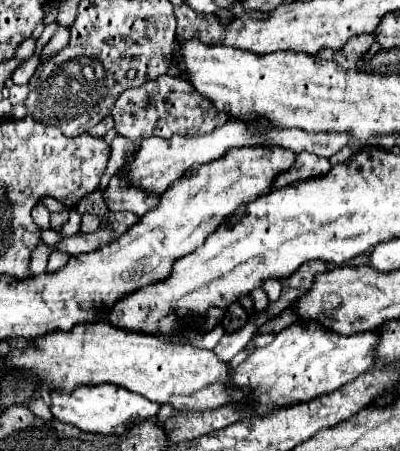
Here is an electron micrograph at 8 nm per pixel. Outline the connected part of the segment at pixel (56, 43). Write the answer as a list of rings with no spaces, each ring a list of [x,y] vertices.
[[[60,26],[58,28],[58,32],[52,36],[52,40],[44,46],[44,50],[42,50],[42,60],[46,60],[48,56],[52,56],[54,52],[58,52],[66,42],[68,42],[68,38],[70,38],[70,30],[66,28],[66,26]]]

